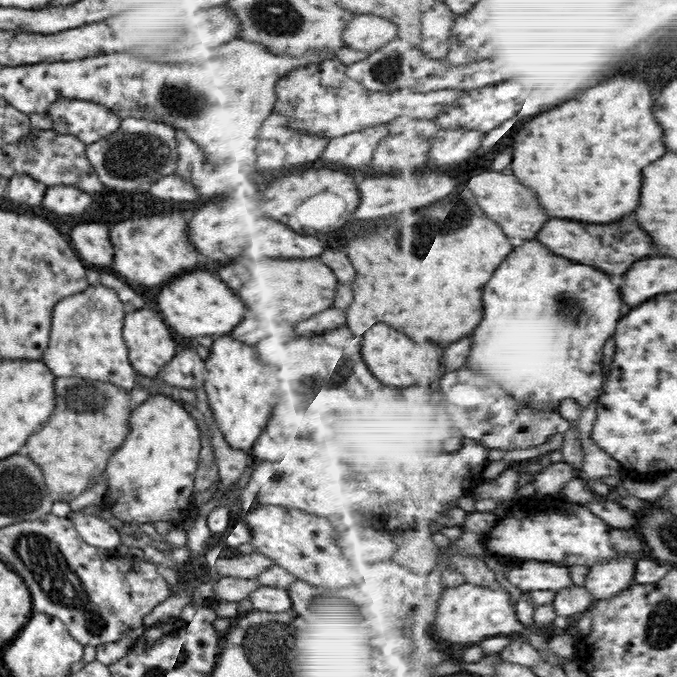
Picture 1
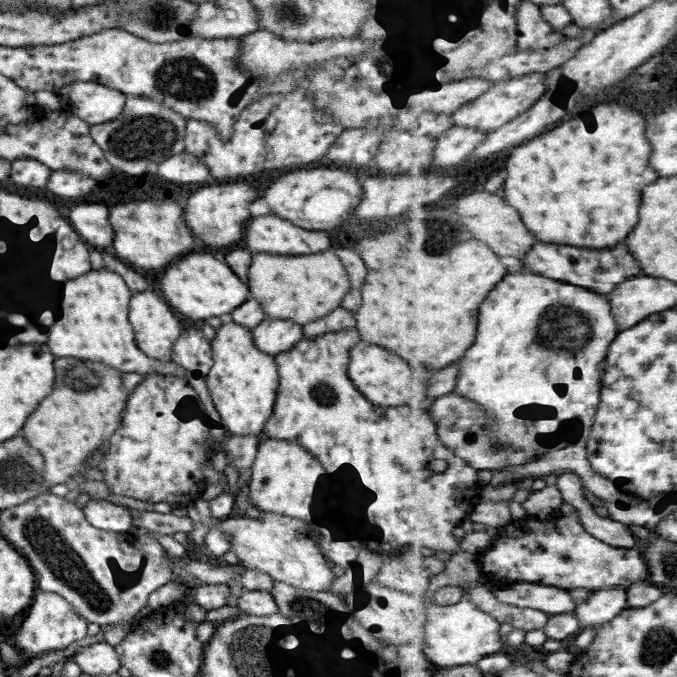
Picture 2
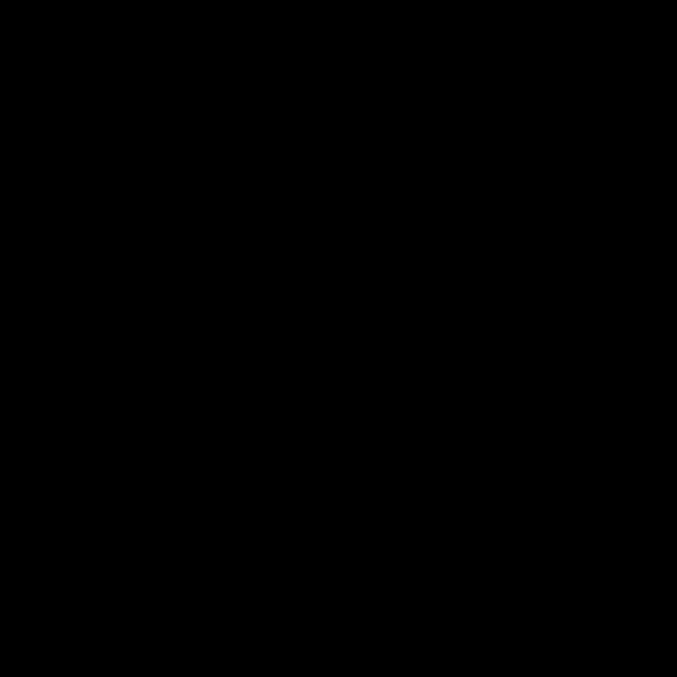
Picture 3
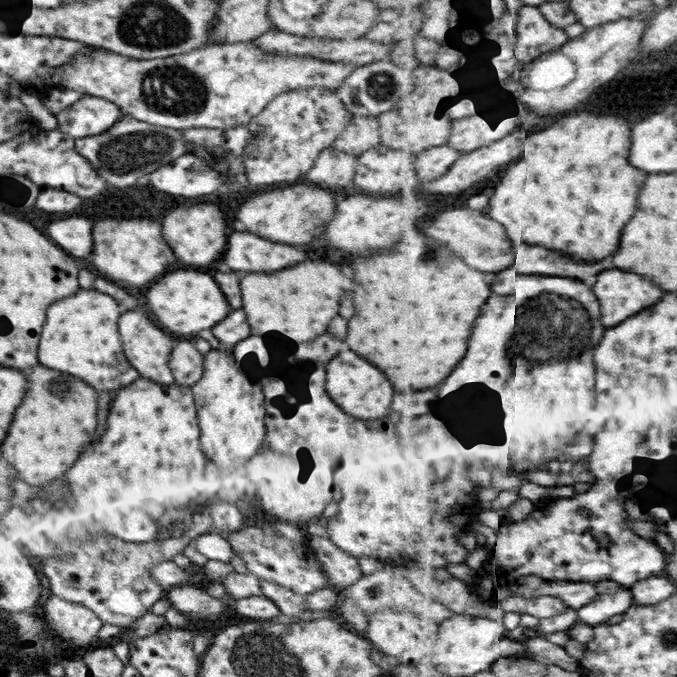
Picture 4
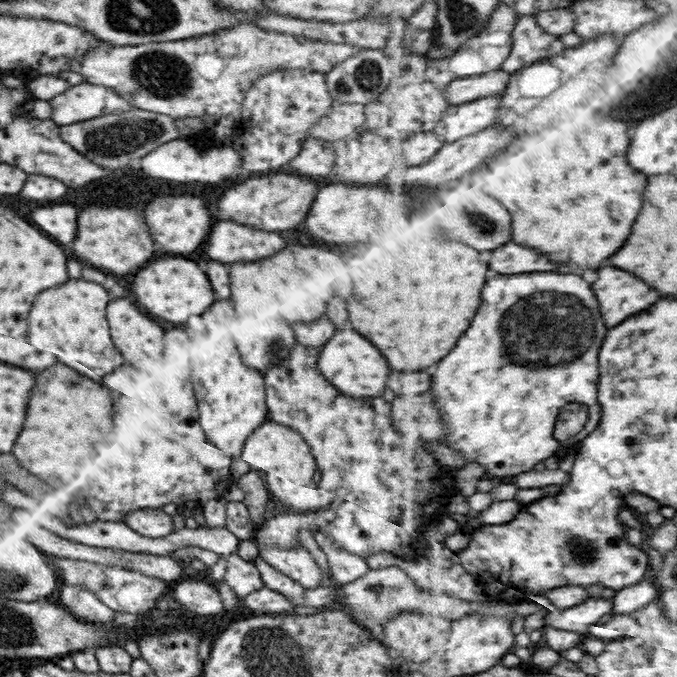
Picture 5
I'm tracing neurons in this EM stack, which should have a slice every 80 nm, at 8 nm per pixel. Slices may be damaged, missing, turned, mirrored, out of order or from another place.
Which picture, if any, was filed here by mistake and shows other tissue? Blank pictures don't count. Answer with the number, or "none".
none

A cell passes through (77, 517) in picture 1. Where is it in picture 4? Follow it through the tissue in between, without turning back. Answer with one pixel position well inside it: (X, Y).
(135, 527)

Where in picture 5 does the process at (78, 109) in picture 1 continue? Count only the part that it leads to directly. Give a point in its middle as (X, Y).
(85, 101)

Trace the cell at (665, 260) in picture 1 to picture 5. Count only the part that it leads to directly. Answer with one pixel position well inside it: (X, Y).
(623, 295)

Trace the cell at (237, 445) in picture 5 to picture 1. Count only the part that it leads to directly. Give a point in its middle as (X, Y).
(240, 391)

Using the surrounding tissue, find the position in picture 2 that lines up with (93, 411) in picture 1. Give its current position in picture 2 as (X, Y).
(99, 391)

